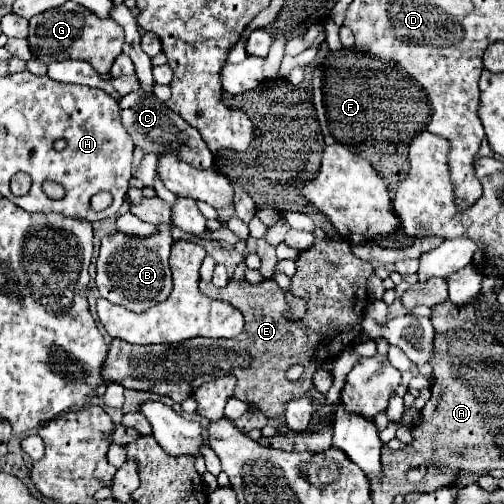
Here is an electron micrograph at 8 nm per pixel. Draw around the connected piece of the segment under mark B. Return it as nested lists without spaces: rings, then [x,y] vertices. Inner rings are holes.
[[[159,226],[159,232],[149,238],[123,236],[121,232],[109,234],[101,240],[101,252],[97,258],[97,288],[99,294],[111,304],[121,304],[131,312],[145,312],[171,294],[173,278],[169,270],[171,250],[169,226]]]

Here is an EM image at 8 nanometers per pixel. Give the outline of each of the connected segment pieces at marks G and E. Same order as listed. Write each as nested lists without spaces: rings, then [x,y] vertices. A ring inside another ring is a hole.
[[[67,2],[59,8],[33,16],[29,20],[27,42],[29,42],[33,58],[45,64],[51,64],[57,60],[85,60],[97,70],[97,74],[105,76],[109,74],[115,56],[121,54],[123,28],[115,20],[95,18],[83,6],[77,6],[75,2]]]
[[[315,238],[315,244],[303,250],[297,258],[297,272],[291,278],[295,296],[305,300],[307,312],[301,320],[289,320],[285,314],[289,304],[283,304],[283,292],[275,280],[249,284],[247,280],[229,282],[225,288],[215,288],[211,282],[199,282],[199,290],[215,300],[225,300],[241,310],[245,318],[243,332],[233,340],[187,340],[181,344],[147,344],[135,346],[125,340],[113,340],[105,358],[101,376],[115,380],[125,388],[147,390],[171,396],[175,402],[187,400],[197,386],[233,374],[237,378],[235,396],[243,402],[253,402],[267,418],[279,418],[289,400],[303,392],[313,398],[313,418],[305,432],[279,430],[277,436],[259,438],[261,446],[279,450],[311,450],[321,452],[333,444],[333,422],[319,418],[317,412],[325,406],[325,396],[317,392],[313,374],[317,362],[329,362],[341,354],[363,334],[363,314],[367,306],[369,262],[353,256],[351,246],[335,238]],[[319,348],[319,358],[317,358]],[[291,364],[305,366],[305,382],[291,384],[285,380],[285,370]]]

